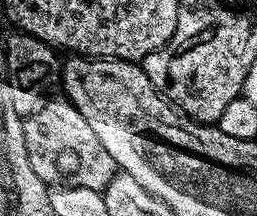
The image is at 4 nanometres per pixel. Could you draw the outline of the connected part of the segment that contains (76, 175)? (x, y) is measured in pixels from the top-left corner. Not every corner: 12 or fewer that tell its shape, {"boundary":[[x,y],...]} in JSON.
{"boundary":[[68,98],[24,116],[46,185],[104,192],[119,171]]}

